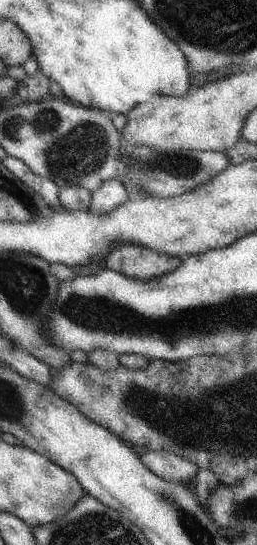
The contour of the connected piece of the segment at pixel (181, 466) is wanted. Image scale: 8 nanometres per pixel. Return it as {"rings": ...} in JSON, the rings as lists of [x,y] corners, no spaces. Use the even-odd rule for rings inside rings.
{"rings":[[[146,448],[138,450],[143,463],[161,479],[188,485],[195,483],[200,472],[200,467],[196,463],[165,450],[151,451]]]}

